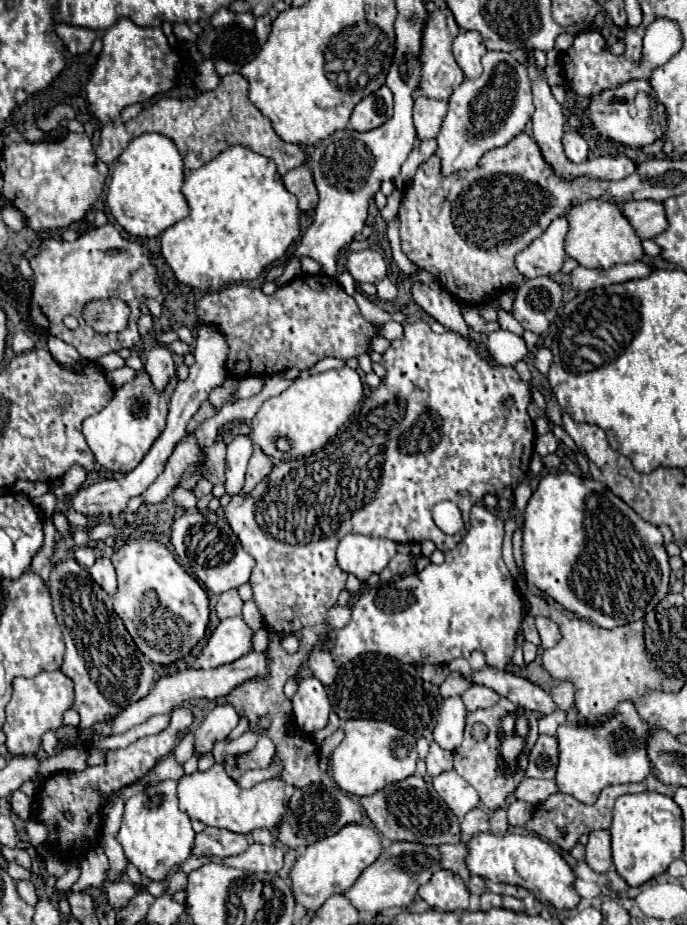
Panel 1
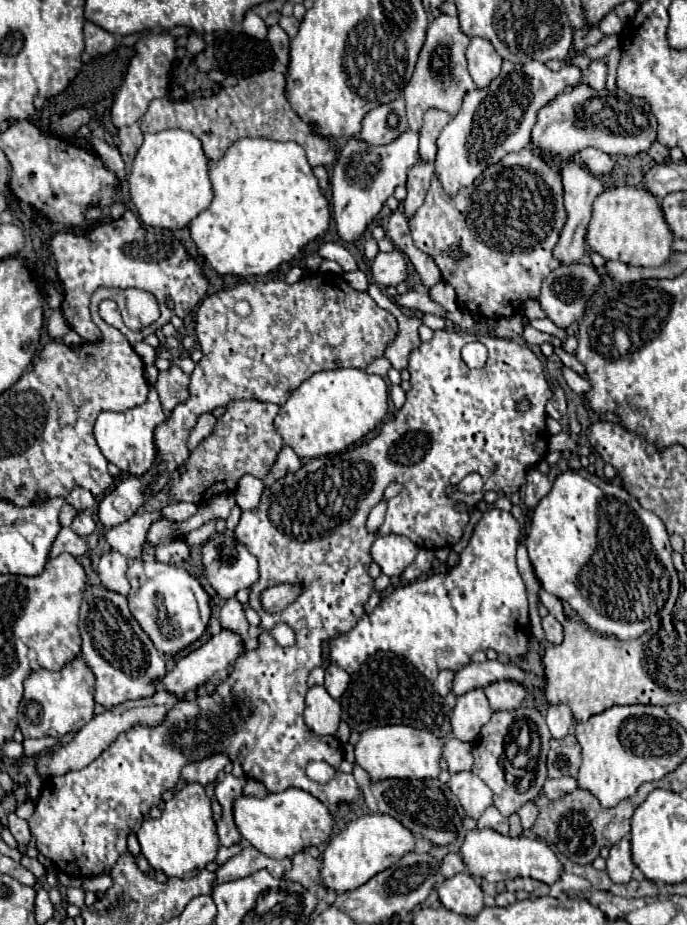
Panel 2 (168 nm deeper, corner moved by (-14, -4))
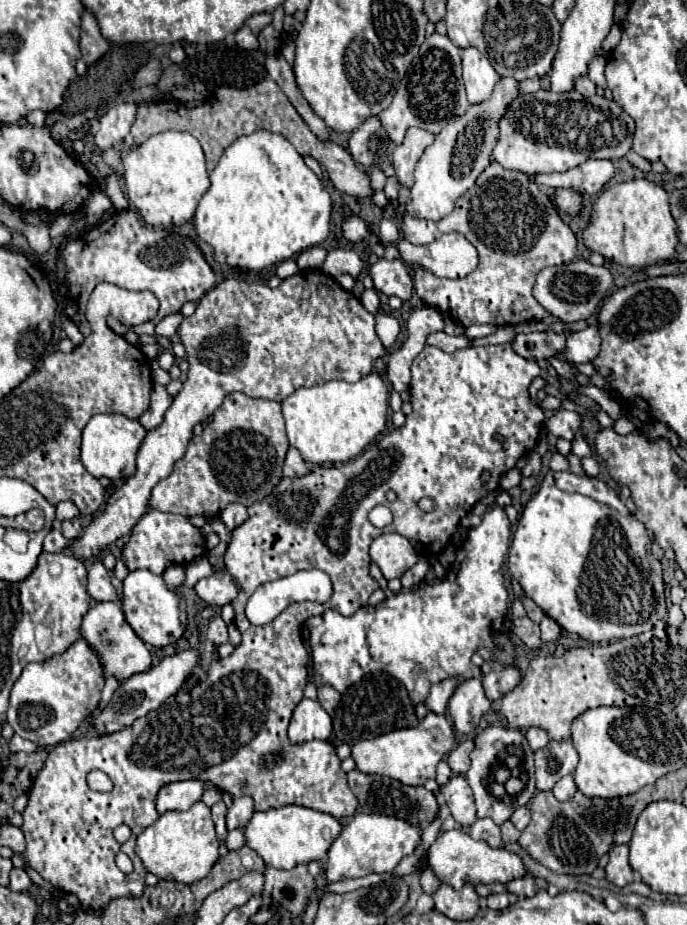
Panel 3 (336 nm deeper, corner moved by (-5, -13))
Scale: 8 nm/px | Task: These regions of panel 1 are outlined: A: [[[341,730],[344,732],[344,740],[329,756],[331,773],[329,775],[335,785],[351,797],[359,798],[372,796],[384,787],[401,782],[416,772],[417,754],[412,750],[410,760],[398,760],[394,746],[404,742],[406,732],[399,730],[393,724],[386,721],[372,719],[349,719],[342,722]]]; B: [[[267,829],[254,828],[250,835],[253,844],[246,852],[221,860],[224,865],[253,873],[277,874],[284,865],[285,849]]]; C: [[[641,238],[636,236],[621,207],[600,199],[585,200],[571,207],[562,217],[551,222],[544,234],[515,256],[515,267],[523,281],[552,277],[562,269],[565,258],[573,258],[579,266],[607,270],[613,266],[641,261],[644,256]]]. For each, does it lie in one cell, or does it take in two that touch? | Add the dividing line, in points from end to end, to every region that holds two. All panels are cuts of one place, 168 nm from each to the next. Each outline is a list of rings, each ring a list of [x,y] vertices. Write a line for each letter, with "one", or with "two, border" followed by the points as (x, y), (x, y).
A: one
B: two, border (253, 843), (273, 843), (282, 847)
C: two, border (566, 214), (568, 228), (563, 243), (565, 257)

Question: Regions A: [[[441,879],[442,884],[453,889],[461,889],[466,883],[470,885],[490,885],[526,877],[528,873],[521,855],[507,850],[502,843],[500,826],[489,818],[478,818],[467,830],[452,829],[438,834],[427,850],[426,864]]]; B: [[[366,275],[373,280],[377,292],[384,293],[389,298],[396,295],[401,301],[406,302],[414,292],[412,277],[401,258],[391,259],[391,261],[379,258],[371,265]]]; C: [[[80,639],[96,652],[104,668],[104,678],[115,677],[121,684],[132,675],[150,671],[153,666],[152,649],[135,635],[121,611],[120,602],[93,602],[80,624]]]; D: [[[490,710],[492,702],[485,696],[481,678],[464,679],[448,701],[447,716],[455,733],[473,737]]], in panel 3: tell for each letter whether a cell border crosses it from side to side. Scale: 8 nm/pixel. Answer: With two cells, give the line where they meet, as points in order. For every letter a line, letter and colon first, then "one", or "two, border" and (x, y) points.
A: two, border (466, 830), (472, 838), (480, 839), (494, 847), (503, 846)
B: one
C: one
D: one

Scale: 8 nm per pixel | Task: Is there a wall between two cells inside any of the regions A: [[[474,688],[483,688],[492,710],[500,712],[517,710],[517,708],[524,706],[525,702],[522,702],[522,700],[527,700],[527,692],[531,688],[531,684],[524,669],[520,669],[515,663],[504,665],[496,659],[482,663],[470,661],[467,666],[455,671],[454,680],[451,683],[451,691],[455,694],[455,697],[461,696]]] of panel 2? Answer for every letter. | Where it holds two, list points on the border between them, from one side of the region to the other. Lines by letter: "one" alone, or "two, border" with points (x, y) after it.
A: two, border (483, 688), (491, 681), (496, 681), (499, 678), (512, 678), (520, 682), (527, 690)

